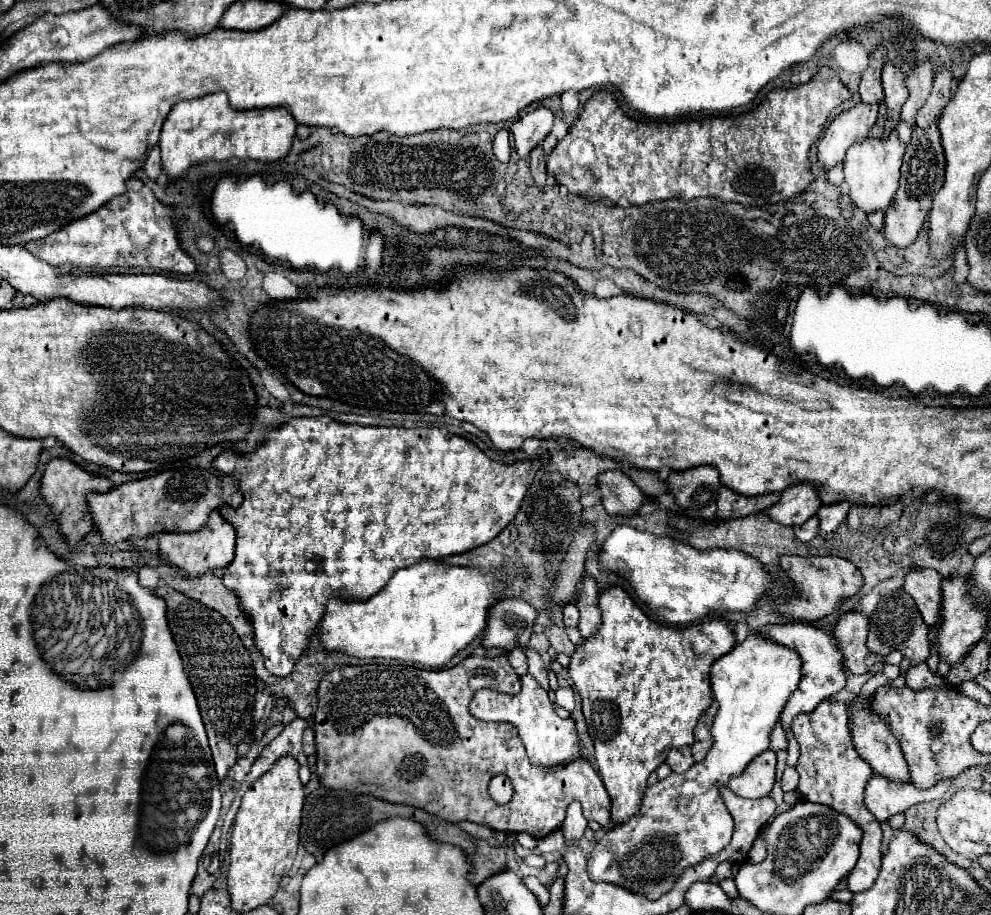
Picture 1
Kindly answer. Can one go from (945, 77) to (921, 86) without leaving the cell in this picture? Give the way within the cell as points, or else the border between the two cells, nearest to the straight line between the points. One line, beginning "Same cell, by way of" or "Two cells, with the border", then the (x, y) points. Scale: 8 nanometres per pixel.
Two cells, with the border (916, 127), (917, 112), (919, 112), (919, 110), (925, 105), (927, 98), (929, 98), (930, 96), (935, 72)

